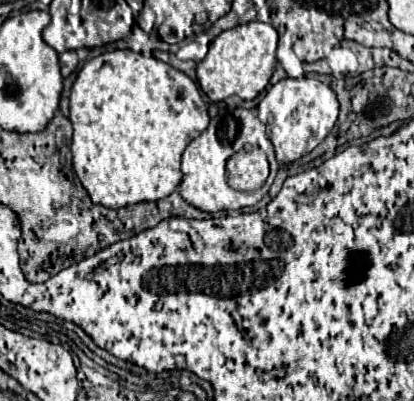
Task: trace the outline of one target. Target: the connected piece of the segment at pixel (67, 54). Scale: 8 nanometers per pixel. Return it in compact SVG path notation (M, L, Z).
M64 51L60 55L60 69L62 69L62 75L68 77L78 65L78 57L76 57L76 51Z

